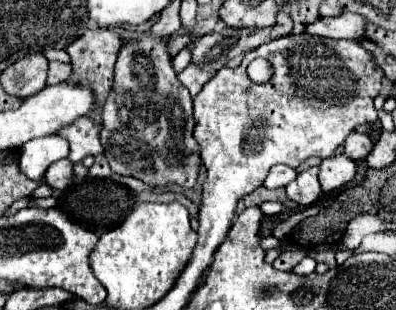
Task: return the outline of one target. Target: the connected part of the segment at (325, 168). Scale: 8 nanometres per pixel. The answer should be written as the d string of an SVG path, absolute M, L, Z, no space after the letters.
M340 154L334 158L328 158L320 164L320 184L324 192L342 188L344 184L348 184L356 174L356 162L350 160L348 156Z

